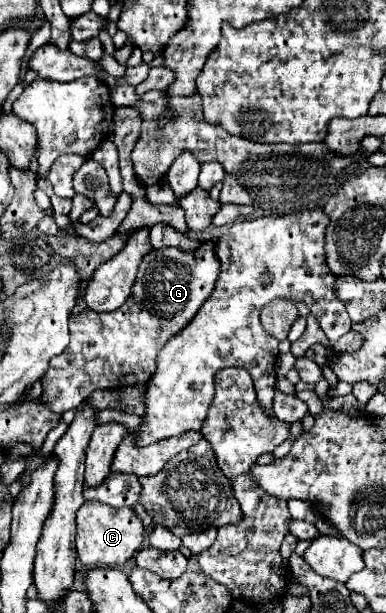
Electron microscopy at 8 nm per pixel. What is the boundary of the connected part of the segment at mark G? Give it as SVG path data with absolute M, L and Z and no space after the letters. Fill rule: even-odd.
M205 240L195 252L183 252L181 248L153 248L147 256L143 256L137 272L137 280L133 284L133 294L115 312L99 314L91 310L83 310L81 314L73 314L69 320L71 342L63 354L55 356L49 364L49 370L43 376L43 394L39 398L41 404L47 404L51 412L67 412L77 408L91 392L95 390L119 390L119 386L131 386L139 382L147 382L155 374L157 352L165 346L165 342L177 334L177 330L185 328L189 320L197 314L201 304L209 298L215 280L221 272L219 258L215 256L215 242Z

